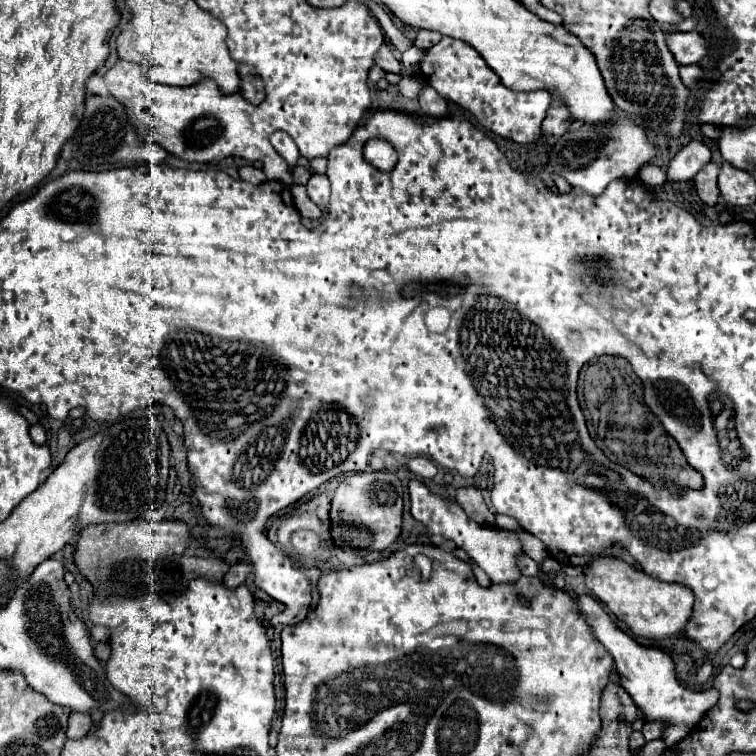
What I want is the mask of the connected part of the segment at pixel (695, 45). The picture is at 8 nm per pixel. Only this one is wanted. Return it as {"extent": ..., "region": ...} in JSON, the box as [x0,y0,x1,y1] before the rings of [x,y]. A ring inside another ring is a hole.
{"extent":[666,31,708,65],"region":[[[670,31],[666,35],[666,41],[668,41],[668,49],[676,57],[678,65],[698,63],[706,55],[706,49],[708,49],[706,39],[702,35],[698,35],[696,31],[690,31],[690,33]]]}

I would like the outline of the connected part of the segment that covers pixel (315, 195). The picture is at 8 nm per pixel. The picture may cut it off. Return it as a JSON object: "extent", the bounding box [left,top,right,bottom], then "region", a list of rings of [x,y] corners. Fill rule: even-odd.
{"extent":[306,173,330,207],"region":[[[312,173],[308,187],[306,187],[306,193],[318,207],[326,207],[328,201],[330,201],[330,181],[328,181],[328,177]]]}

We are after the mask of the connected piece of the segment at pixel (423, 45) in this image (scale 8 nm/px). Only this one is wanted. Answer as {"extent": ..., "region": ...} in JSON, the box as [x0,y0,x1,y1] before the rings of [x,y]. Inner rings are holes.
{"extent":[414,31,442,51],"region":[[[418,31],[416,39],[414,39],[414,45],[426,51],[426,49],[430,49],[432,45],[436,45],[440,39],[442,39],[440,33],[432,33],[432,31]]]}

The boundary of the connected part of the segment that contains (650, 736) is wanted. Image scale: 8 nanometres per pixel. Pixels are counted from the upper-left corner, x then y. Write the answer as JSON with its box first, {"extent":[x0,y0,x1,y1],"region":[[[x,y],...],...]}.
{"extent":[642,721,660,741],"region":[[[646,721],[644,729],[642,729],[646,741],[654,741],[660,739],[660,721]]]}

